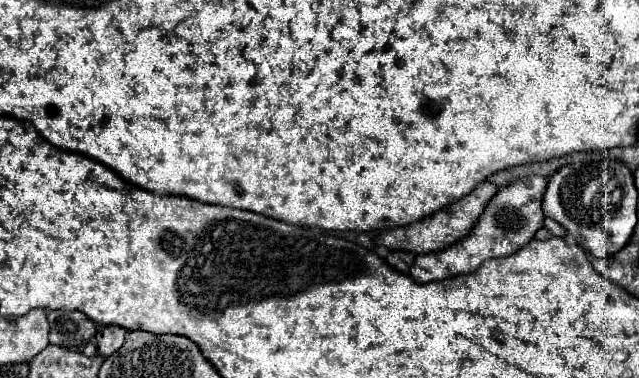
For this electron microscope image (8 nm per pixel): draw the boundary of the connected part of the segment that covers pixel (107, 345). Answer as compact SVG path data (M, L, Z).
M104 325L98 329L98 335L94 337L94 343L98 345L98 353L102 357L112 355L118 347L122 347L126 337L126 329L118 327L118 325Z

